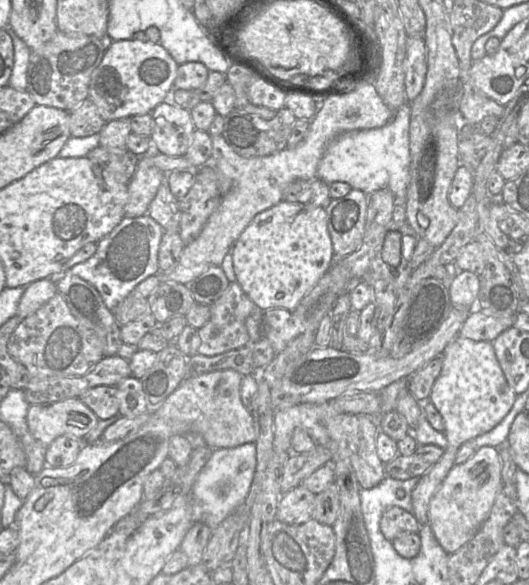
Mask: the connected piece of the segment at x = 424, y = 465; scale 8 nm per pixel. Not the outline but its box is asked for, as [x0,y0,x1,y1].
[385,445,444,480]

